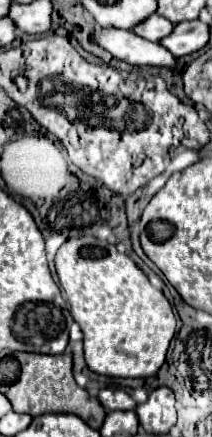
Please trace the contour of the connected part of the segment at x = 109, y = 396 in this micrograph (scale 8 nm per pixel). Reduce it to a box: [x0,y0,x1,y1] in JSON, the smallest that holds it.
[99,389,135,411]

